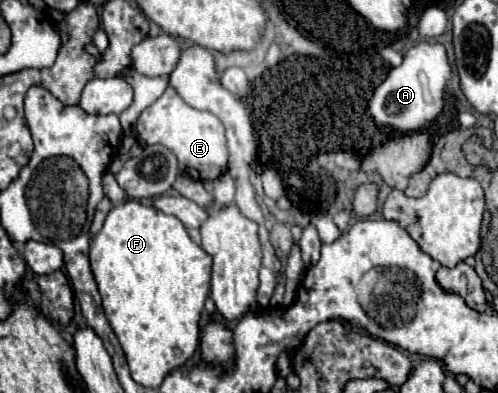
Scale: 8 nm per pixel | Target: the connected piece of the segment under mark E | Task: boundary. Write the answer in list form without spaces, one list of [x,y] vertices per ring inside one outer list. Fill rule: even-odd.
[[[168,87],[156,103],[152,103],[148,109],[140,113],[134,131],[138,143],[164,145],[166,149],[170,149],[180,161],[180,171],[198,181],[218,179],[226,171],[228,149],[224,133],[224,125],[216,115],[192,109],[172,87]]]

